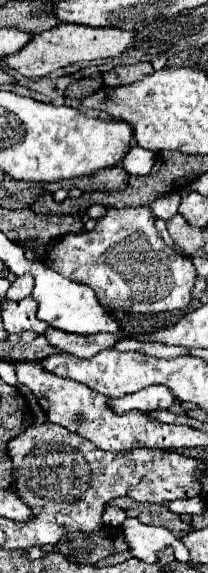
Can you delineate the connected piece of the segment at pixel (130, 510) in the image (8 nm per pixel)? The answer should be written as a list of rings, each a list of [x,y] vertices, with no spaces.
[[[118,497],[108,501],[106,507],[118,507],[126,511],[126,517],[134,517],[146,525],[160,525],[172,531],[176,537],[184,537],[184,533],[190,533],[192,527],[186,525],[178,515],[168,511],[166,505],[156,505],[156,503],[138,503],[132,501],[130,497]]]

